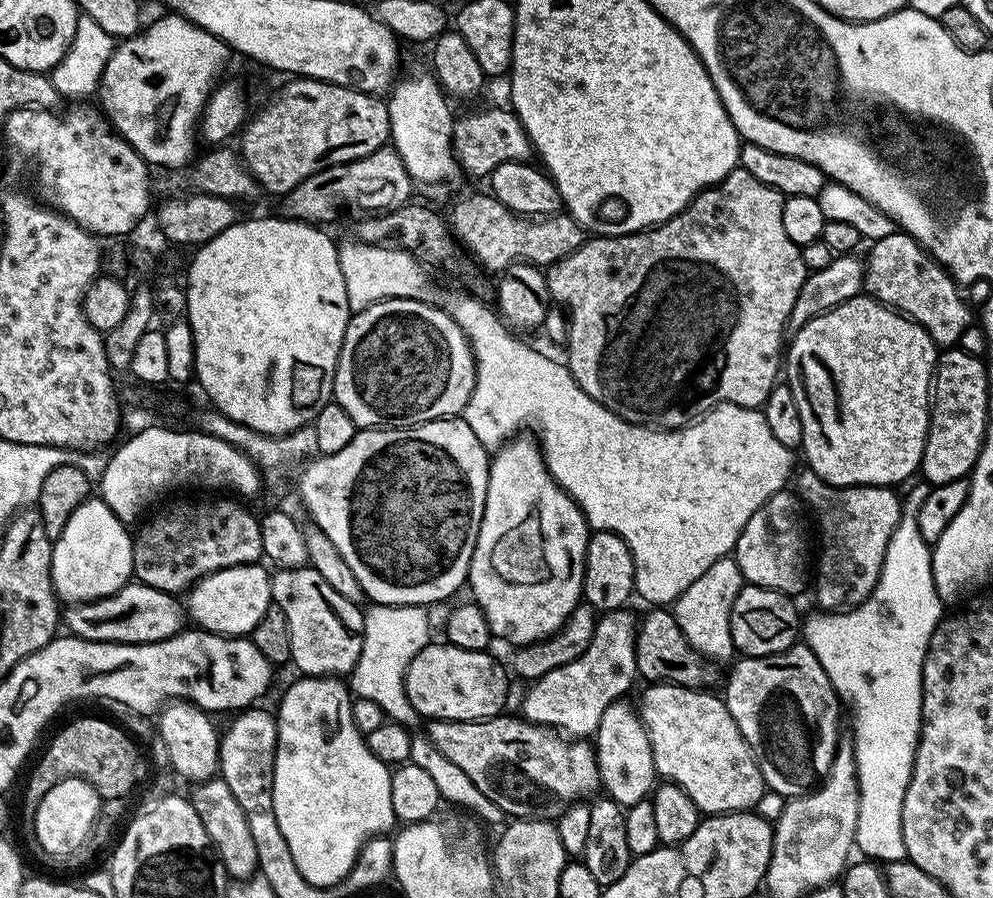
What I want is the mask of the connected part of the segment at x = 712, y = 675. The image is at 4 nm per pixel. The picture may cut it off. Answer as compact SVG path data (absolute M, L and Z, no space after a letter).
M656 606L645 616L638 628L637 638L637 670L648 682L667 682L681 684L687 688L703 689L712 686L716 680L716 672L711 663L682 634L675 615L667 607Z

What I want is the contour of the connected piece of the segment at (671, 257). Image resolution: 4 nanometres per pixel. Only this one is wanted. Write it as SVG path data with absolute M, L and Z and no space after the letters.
M737 166L726 179L699 192L679 214L657 224L655 228L646 228L643 232L625 236L592 236L566 258L547 265L549 294L567 315L569 338L566 363L578 386L582 386L582 390L586 390L594 402L606 406L616 416L629 420L631 424L646 424L665 430L684 428L720 404L737 404L743 408L764 406L768 395L778 383L776 375L780 368L782 372L782 349L786 344L784 331L789 331L794 304L798 302L798 294L809 274L800 253L801 245L790 242L786 235L786 225L782 223L785 199L778 189L766 186L766 182L758 182L750 170Z

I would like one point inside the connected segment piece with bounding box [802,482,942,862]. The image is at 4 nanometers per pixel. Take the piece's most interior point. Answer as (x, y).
(874, 654)

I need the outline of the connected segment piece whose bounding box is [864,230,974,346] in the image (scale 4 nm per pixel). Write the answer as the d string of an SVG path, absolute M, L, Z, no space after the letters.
M903 230L886 234L886 238L875 241L871 248L872 253L866 256L864 288L880 303L921 324L938 346L959 345L962 334L974 322L974 316L960 297L962 288L952 273Z

